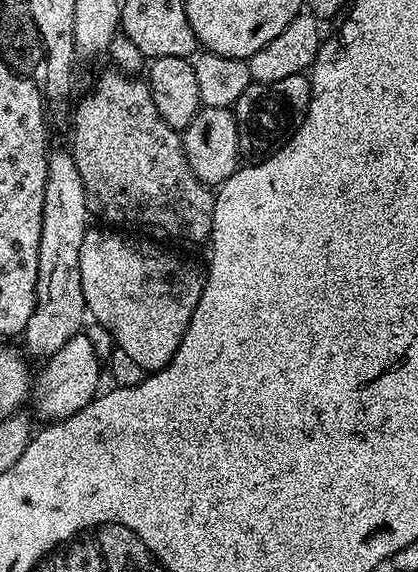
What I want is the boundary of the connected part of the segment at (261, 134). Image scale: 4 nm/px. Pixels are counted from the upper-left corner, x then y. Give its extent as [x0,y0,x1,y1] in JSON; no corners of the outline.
[233,75,311,158]

